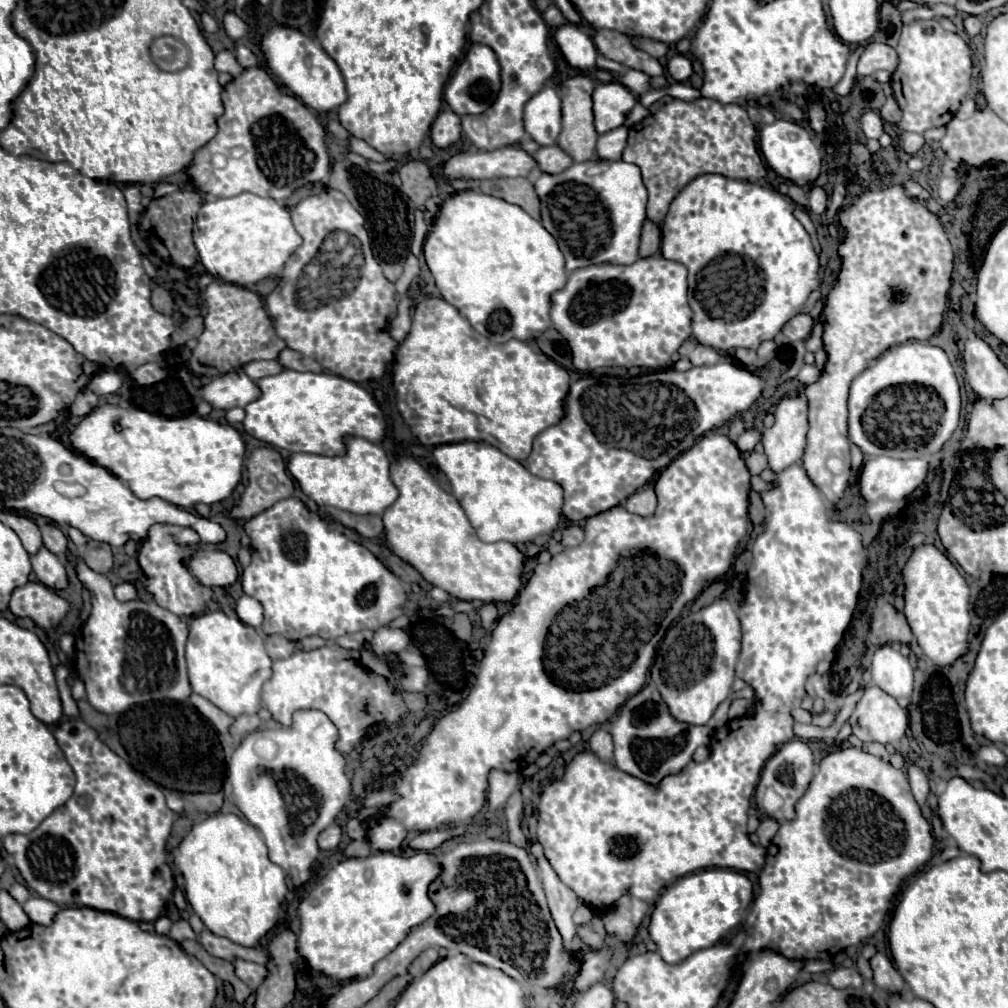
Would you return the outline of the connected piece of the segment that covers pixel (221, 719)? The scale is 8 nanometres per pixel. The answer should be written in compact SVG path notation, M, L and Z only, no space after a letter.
M192 693L190 703L216 727L218 733L222 733L222 735L228 737L228 727L232 727L232 717L230 717L230 715L226 715L226 713L220 711L216 705L212 705L208 699L204 699L204 697L196 695L196 693Z

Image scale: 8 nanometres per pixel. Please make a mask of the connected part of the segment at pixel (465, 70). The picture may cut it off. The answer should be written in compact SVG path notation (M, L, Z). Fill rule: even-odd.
M472 43L470 49L466 51L464 61L458 65L452 79L448 81L444 89L444 99L450 105L450 109L456 111L458 115L464 115L464 113L478 115L492 105L492 101L498 95L498 89L500 89L500 65L498 65L496 53L488 45Z

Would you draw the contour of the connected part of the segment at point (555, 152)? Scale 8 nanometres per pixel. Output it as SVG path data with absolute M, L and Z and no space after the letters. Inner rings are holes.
M552 145L552 147L540 147L536 153L534 153L534 159L538 161L540 169L546 171L546 173L560 173L564 169L568 169L574 159L572 155L568 155L564 149L560 149L558 145Z

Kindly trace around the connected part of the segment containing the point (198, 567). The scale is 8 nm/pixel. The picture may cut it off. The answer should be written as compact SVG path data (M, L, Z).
M208 547L198 551L194 557L188 559L188 569L210 587L230 587L238 579L238 569L234 559L216 547Z

